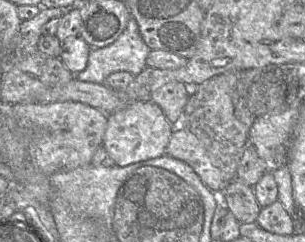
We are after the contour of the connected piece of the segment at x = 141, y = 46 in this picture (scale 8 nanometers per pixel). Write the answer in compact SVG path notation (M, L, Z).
M135 18L128 24L118 39L104 48L91 48L86 68L75 78L95 84L104 84L109 75L127 71L137 76L146 66L151 49L146 45Z

